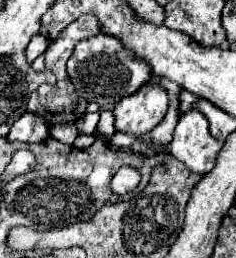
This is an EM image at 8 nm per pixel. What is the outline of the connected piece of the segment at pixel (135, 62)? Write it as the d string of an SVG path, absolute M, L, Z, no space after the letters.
M99 33L93 39L83 39L81 43L77 43L67 63L67 73L81 97L99 103L105 109L113 107L123 97L133 95L153 77L151 67L145 59L131 55L131 51L125 49L125 45L119 39L105 33Z

